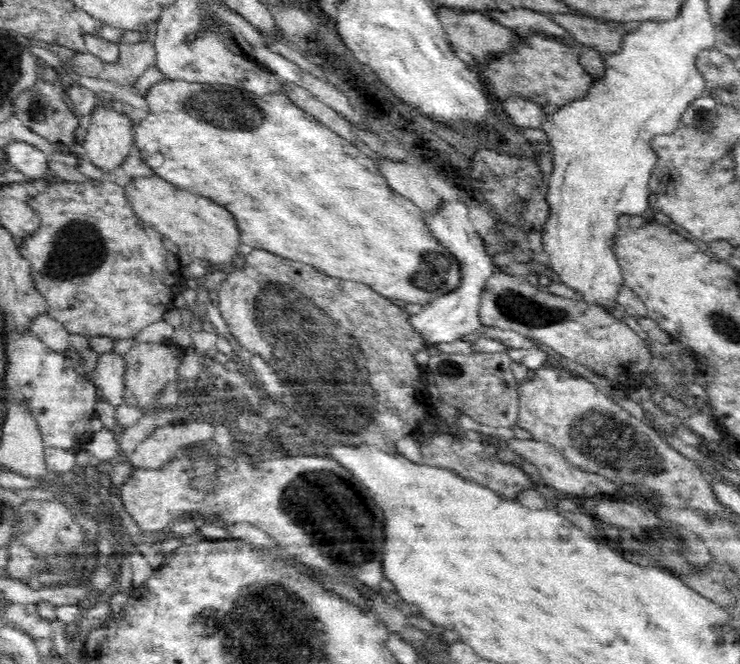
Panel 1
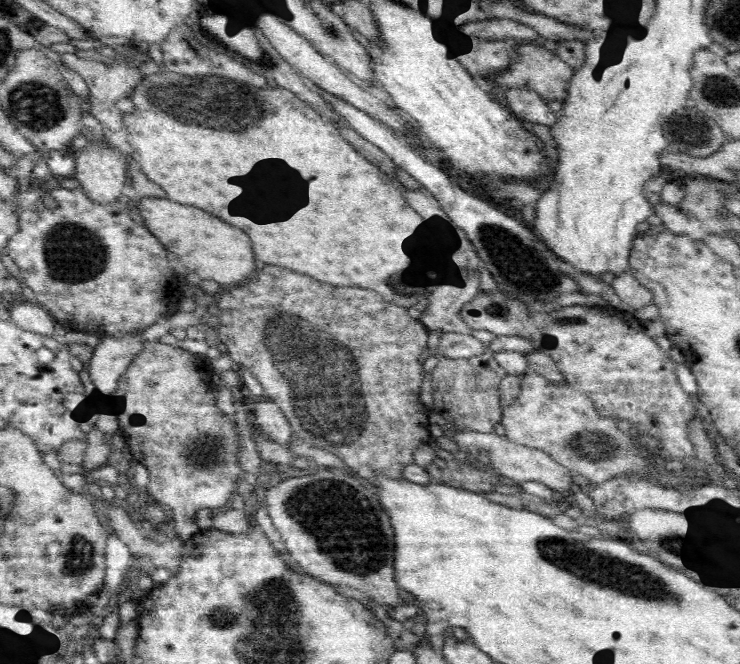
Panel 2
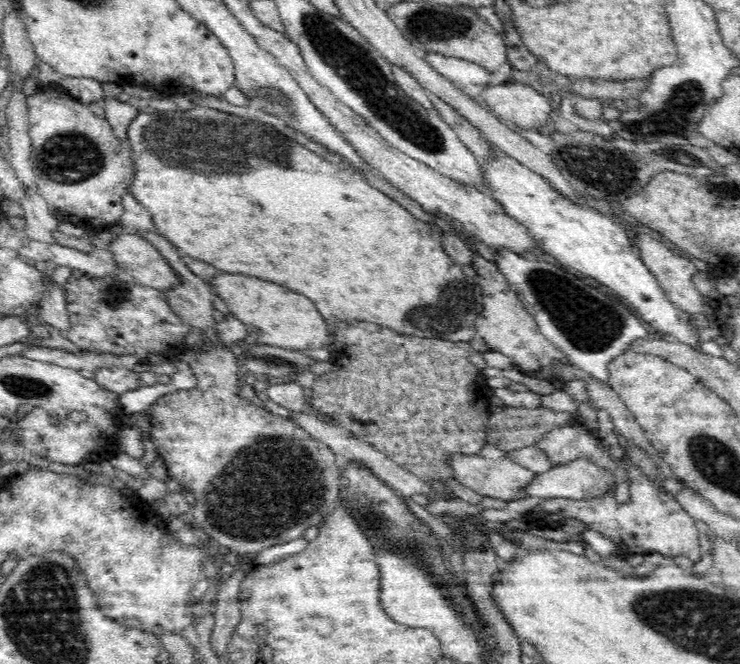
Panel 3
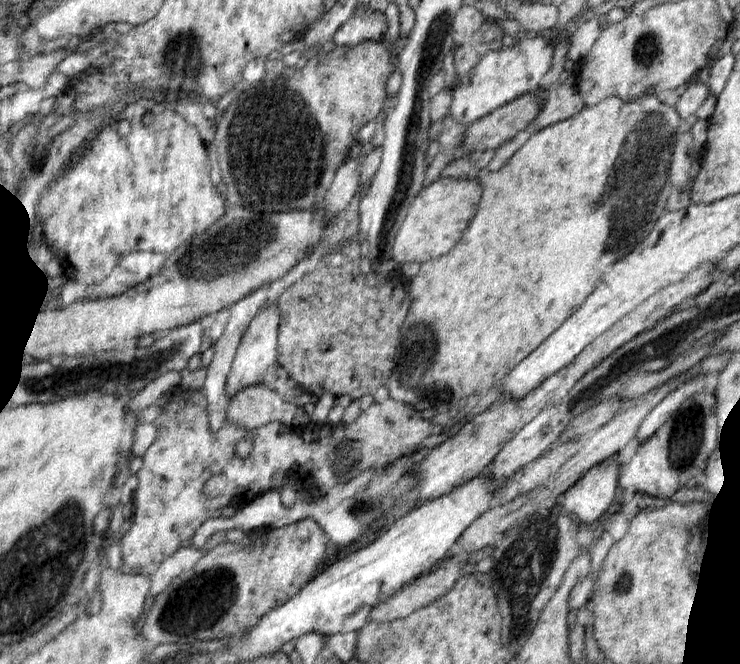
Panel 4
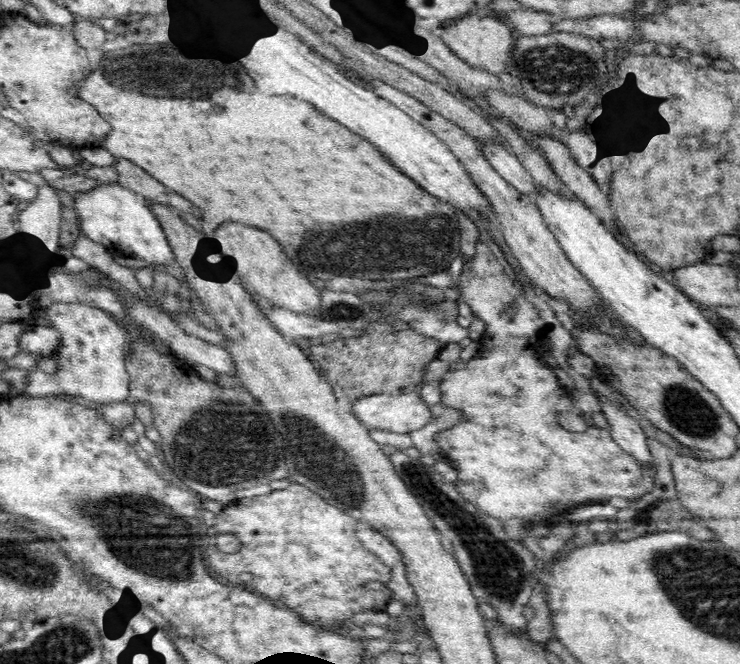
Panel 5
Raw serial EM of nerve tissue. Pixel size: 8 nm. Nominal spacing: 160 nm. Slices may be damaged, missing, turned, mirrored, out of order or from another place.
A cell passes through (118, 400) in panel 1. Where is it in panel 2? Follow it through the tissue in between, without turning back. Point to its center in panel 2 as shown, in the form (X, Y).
(112, 356)

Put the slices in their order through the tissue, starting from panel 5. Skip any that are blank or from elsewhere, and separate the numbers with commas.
5, 4, 3, 2, 1

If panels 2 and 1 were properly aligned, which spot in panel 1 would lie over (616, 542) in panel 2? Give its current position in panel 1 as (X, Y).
(615, 545)

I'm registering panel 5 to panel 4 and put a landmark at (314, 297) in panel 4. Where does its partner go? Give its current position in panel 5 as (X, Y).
(354, 369)

